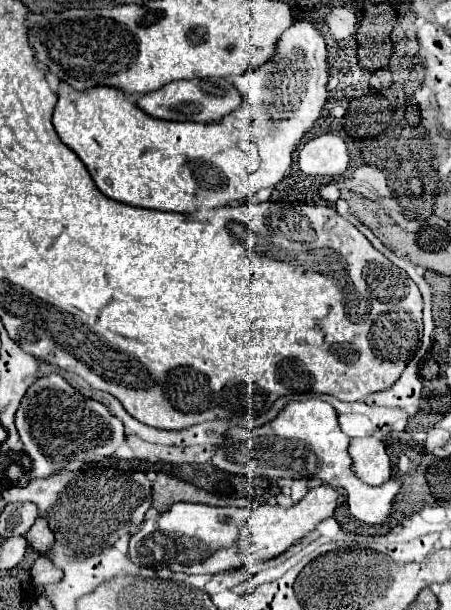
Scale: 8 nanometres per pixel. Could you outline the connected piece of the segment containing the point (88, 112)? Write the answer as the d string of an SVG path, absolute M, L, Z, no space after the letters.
M277 48L275 62L281 64L273 64L269 60L265 66L251 68L243 76L233 78L233 84L241 90L245 102L241 108L221 118L219 122L203 124L153 120L153 116L145 116L145 112L137 108L137 102L133 102L129 94L121 92L119 88L97 86L85 92L77 92L75 88L69 88L69 84L61 82L59 102L53 114L53 126L61 142L67 144L87 166L97 188L117 202L167 212L193 212L197 208L203 208L203 204L245 202L257 190L273 188L285 176L285 170L291 166L291 152L295 150L303 134L321 116L321 108L327 100L327 64L319 70L319 74L317 68L305 70L305 86L295 86L295 68L293 64L287 66L287 60L283 58L283 54L279 58Z

